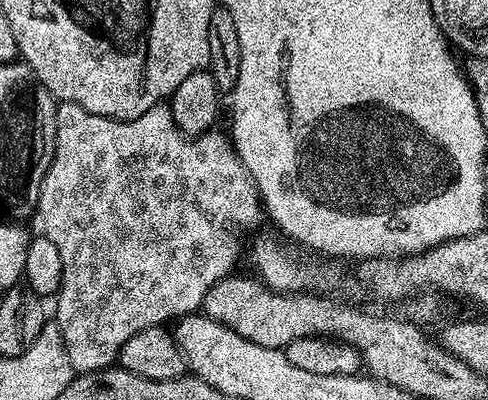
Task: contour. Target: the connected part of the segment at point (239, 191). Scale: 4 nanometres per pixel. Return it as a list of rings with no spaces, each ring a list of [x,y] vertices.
[[[59,103],[55,108],[55,152],[53,161],[41,181],[41,193],[35,206],[34,218],[39,219],[38,230],[53,245],[57,245],[57,253],[61,253],[61,285],[59,294],[54,296],[54,322],[61,329],[61,337],[65,341],[65,353],[69,357],[72,372],[101,371],[112,366],[119,358],[119,351],[133,337],[133,333],[141,333],[141,329],[158,327],[180,317],[198,312],[205,301],[205,293],[217,281],[226,279],[236,270],[235,262],[239,259],[239,234],[243,227],[251,227],[265,219],[265,208],[259,198],[259,190],[251,180],[251,174],[235,152],[235,144],[226,134],[218,135],[212,129],[206,135],[188,137],[179,130],[173,121],[170,106],[156,105],[136,119],[110,119],[89,113],[81,109],[81,105]]]

